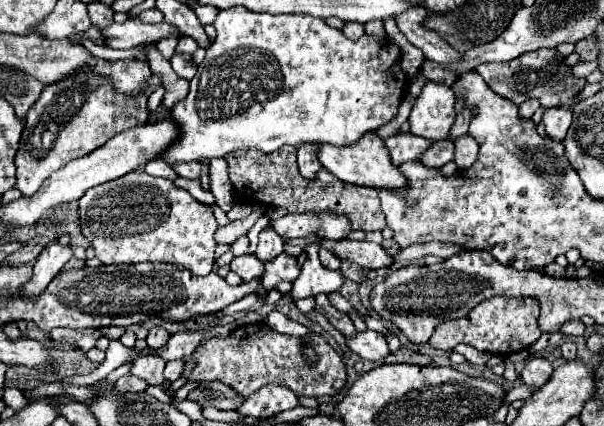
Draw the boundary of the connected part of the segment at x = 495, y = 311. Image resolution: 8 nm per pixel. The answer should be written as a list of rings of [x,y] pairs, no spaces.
[[[493,296],[485,302],[477,304],[467,316],[457,320],[445,320],[437,330],[433,332],[429,344],[439,350],[453,350],[457,344],[469,344],[481,352],[507,356],[519,350],[529,348],[535,340],[539,340],[541,330],[537,326],[539,318],[539,306],[535,298],[505,298],[505,296]]]

